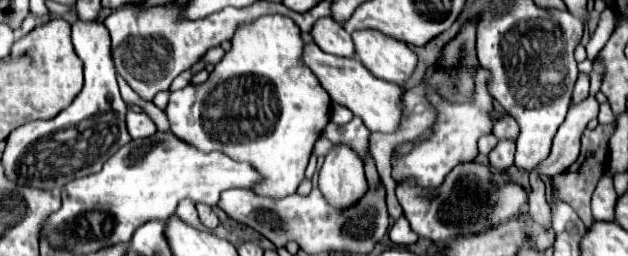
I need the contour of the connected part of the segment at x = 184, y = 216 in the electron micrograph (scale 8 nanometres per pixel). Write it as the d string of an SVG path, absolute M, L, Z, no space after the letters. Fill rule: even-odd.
M186 199L186 201L182 201L182 203L178 205L176 215L178 215L178 217L184 221L184 223L188 223L188 225L196 227L198 231L210 231L210 233L212 233L212 229L208 229L208 227L204 227L204 225L200 223L198 213L196 213L196 209L194 209L194 203L190 203L188 199Z

